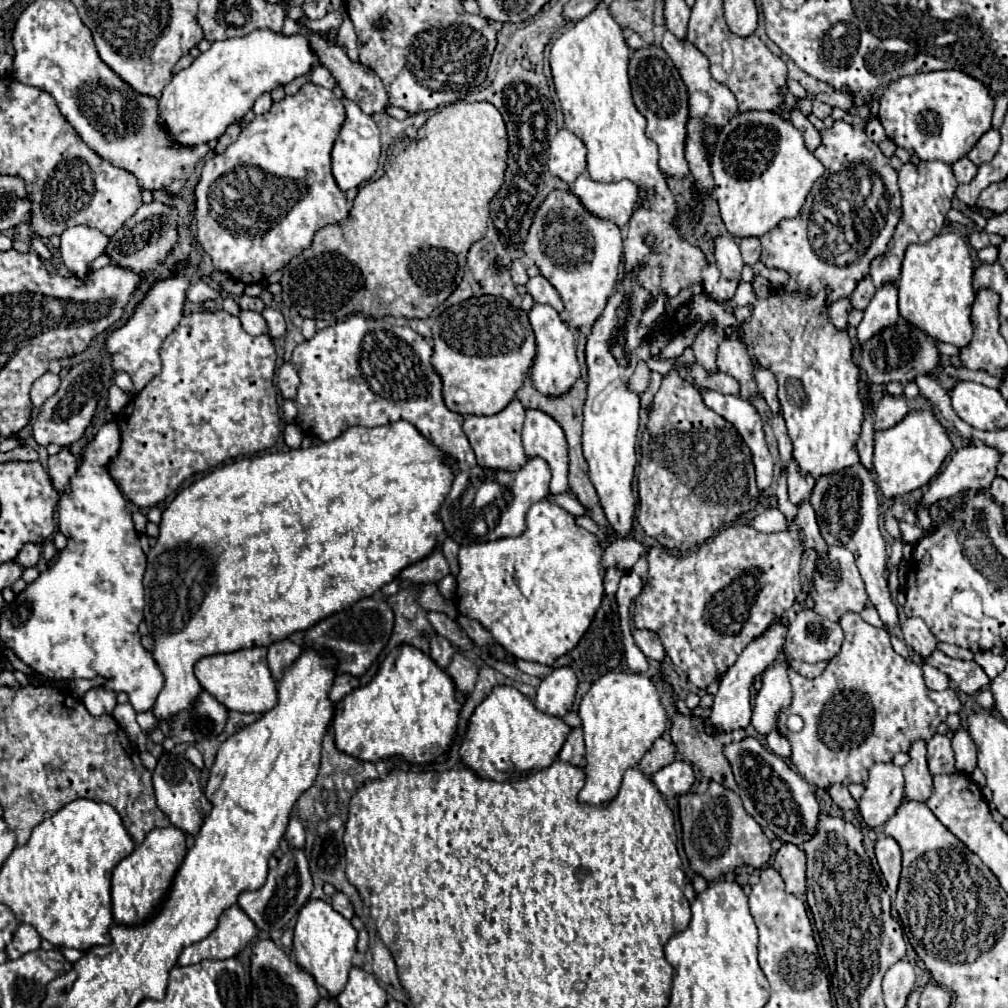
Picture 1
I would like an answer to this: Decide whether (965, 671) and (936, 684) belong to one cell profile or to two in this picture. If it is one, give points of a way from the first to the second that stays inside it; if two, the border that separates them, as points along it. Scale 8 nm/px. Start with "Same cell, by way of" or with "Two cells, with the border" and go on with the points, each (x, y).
Two cells, with the border (925, 660), (927, 664), (934, 666), (935, 668), (937, 668), (937, 670), (943, 672), (943, 674), (946, 674), (950, 678), (950, 681)

